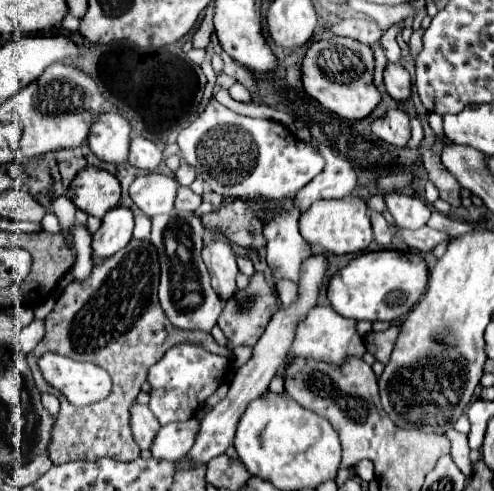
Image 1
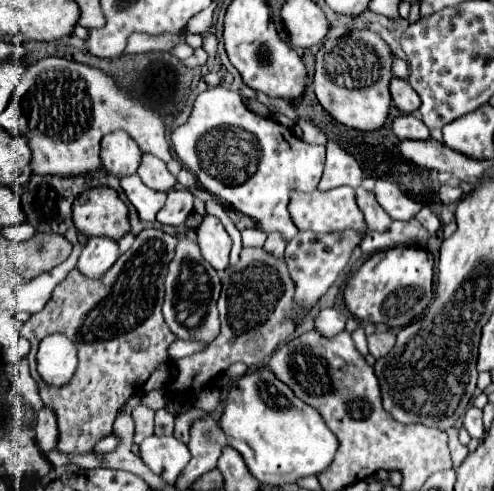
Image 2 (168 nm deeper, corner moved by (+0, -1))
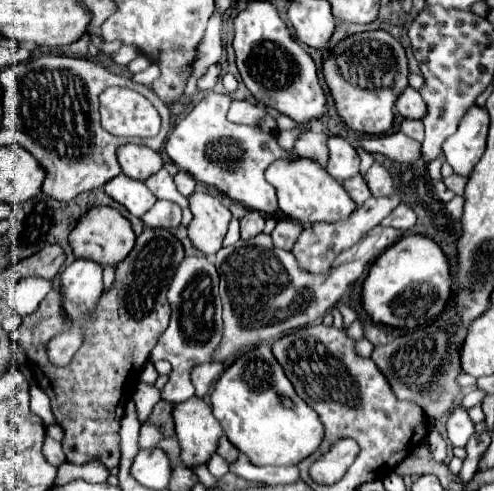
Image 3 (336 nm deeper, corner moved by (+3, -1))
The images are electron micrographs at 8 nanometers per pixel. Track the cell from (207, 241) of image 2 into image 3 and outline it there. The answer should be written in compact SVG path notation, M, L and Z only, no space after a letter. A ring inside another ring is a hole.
M193 192L189 196L189 210L193 214L189 222L189 240L205 256L217 254L231 222L229 208L207 192Z

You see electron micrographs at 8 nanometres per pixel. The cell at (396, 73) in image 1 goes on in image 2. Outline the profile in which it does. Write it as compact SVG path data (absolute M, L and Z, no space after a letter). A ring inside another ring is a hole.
M392 78L390 82L390 94L392 94L392 102L398 110L402 112L416 112L420 108L420 98L414 90L410 90L410 84L402 78Z

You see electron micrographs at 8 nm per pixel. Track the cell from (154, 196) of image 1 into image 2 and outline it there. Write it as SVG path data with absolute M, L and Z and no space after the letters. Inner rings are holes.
M136 174L122 178L120 184L122 184L128 200L138 210L138 216L146 222L154 222L156 214L164 208L166 192L158 192L158 190L148 188L146 184L142 184L142 180Z

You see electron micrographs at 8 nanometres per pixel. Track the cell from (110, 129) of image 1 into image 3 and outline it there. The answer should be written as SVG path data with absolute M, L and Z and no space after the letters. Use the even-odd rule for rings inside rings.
M137 144L121 146L117 158L123 174L135 180L145 180L149 178L149 174L155 174L157 170L163 168L163 158L147 146L137 146Z

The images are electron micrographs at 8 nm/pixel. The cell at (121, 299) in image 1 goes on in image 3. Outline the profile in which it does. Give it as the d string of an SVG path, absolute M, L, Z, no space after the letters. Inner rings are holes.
M145 228L137 236L131 254L117 266L115 284L101 296L95 312L97 318L87 328L85 342L69 366L57 368L45 354L45 344L49 344L49 340L67 326L61 292L51 290L39 308L23 318L17 332L27 352L27 366L35 372L33 382L51 398L51 410L57 424L65 430L63 452L71 464L85 464L93 458L101 458L107 470L119 466L119 426L125 404L133 396L139 372L145 366L149 352L169 324L171 310L167 290L183 258L183 244L169 230Z

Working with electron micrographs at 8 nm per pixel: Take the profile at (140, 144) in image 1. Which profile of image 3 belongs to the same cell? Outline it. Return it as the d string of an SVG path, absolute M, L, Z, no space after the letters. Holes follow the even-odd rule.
M163 168L157 174L153 174L151 178L145 180L147 188L159 198L159 200L169 200L169 202L177 202L181 208L187 208L187 198L181 196L173 184L173 178L169 176L169 172Z

